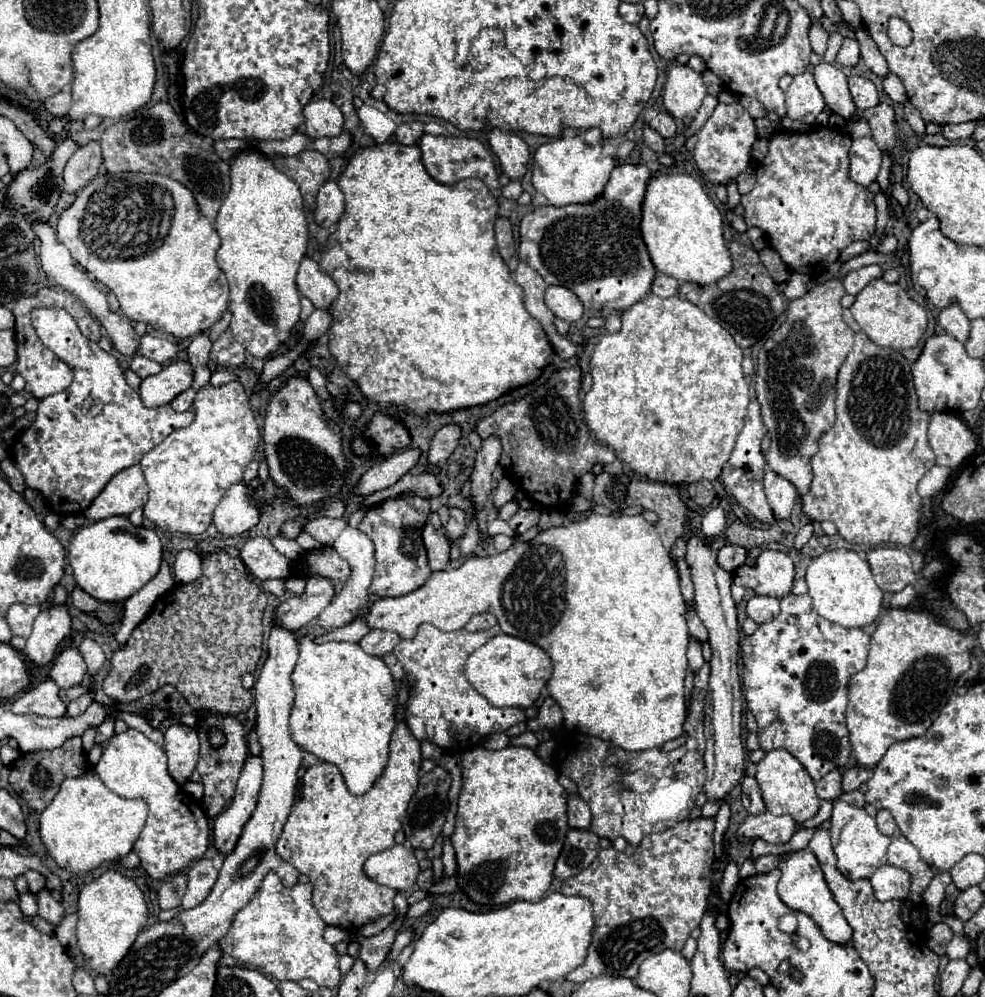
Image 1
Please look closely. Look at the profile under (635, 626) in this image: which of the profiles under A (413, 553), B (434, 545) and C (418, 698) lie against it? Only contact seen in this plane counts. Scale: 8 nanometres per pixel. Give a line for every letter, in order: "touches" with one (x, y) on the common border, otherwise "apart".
A: touches (406, 593)
B: touches (441, 569)
C: touches (434, 626)

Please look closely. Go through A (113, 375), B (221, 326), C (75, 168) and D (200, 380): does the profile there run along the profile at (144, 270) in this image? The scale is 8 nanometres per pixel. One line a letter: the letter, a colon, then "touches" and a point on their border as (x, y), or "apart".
A: apart
B: touches (217, 321)
C: touches (88, 183)
D: touches (199, 334)

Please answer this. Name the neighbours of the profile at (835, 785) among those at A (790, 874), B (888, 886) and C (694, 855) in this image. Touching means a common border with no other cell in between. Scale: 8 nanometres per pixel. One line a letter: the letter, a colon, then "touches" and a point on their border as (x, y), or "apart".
A: apart
B: apart
C: apart

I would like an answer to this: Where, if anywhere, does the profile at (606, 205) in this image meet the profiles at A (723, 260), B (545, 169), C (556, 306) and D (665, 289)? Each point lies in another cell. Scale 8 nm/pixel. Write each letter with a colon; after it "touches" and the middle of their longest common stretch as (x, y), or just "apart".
A: touches (640, 226)
B: touches (592, 199)
C: touches (571, 291)
D: touches (652, 282)

